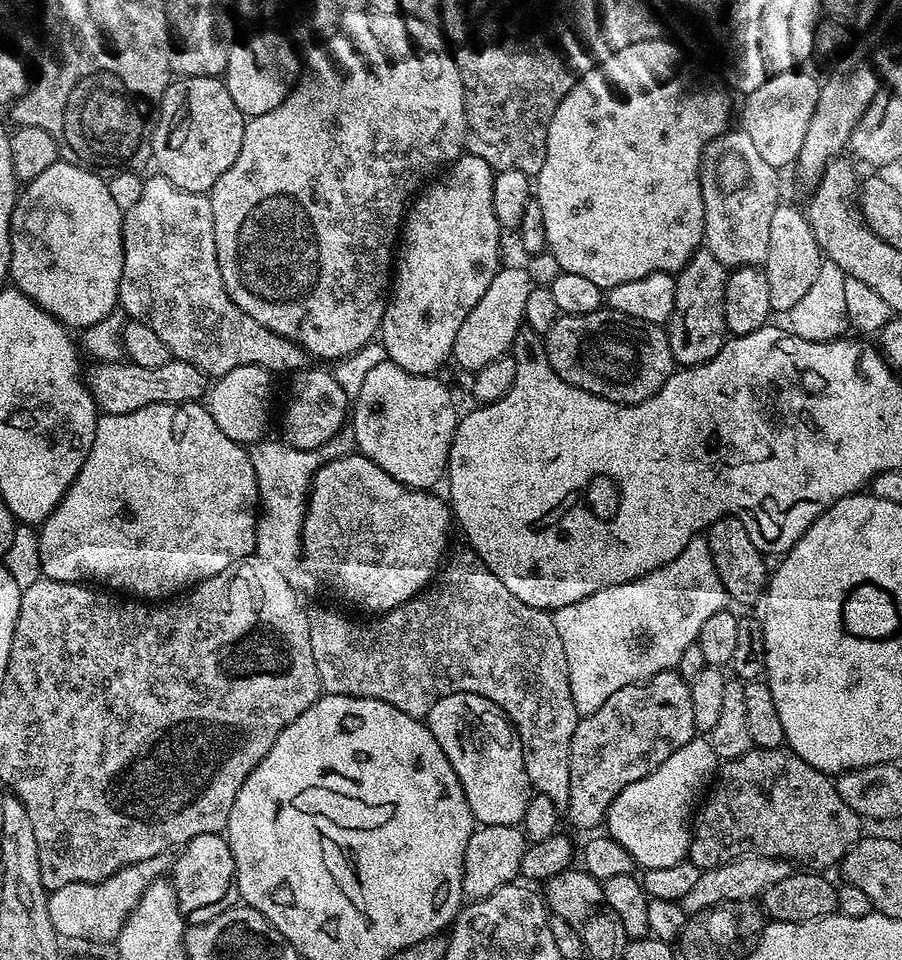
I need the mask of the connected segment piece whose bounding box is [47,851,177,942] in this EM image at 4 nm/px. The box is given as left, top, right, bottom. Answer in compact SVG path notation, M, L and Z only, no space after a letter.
M164 851L162 854L154 855L153 858L131 863L130 866L123 867L110 878L100 880L98 883L70 883L67 886L53 889L48 897L47 912L50 914L51 924L57 935L63 939L70 938L72 942L78 942L83 936L108 938L116 930L122 930L122 926L128 921L129 914L140 904L142 894L154 881L161 879L173 867L176 857L177 855L173 851Z

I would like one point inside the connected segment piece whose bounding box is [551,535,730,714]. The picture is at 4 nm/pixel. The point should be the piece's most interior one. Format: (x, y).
(622, 635)

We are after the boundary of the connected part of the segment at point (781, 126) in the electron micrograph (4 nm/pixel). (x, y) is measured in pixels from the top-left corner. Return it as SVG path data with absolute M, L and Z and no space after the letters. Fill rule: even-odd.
M805 70L783 72L771 76L758 90L747 93L743 97L744 109L740 112L742 131L754 142L758 155L769 166L777 170L795 165L802 142L805 141L806 130L810 125L810 118L814 117L821 81L815 80Z

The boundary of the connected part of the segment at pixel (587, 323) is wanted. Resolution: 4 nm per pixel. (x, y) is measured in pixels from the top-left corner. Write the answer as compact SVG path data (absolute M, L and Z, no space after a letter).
M611 310L577 316L562 314L554 322L554 326L550 326L543 340L543 359L547 360L549 368L554 370L554 374L558 374L558 378L570 382L570 386L578 386L615 404L641 404L650 399L672 377L674 371L668 334L661 325L635 320Z

